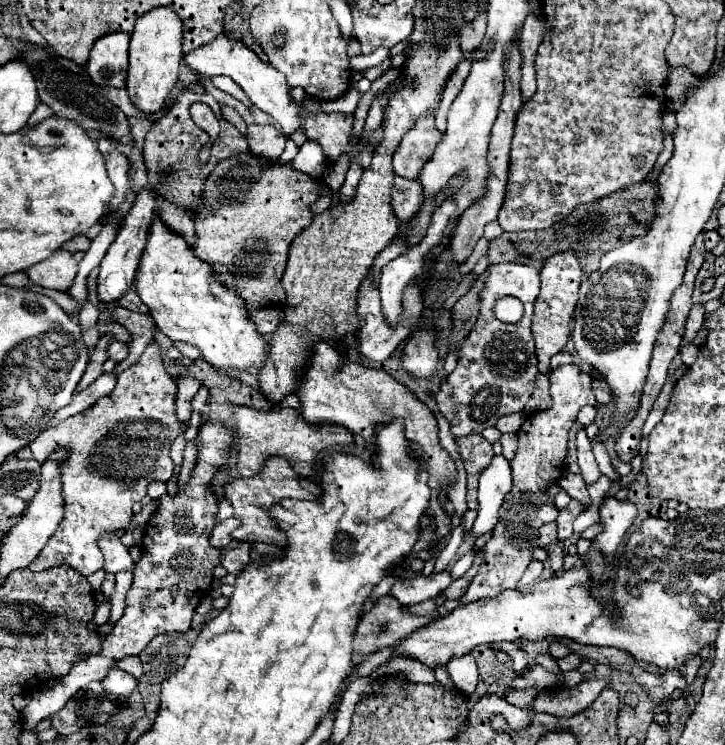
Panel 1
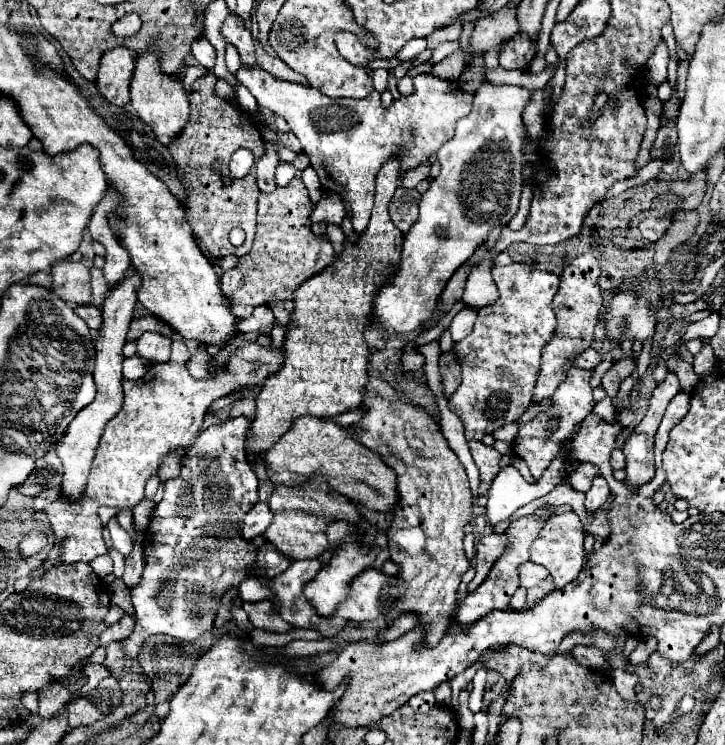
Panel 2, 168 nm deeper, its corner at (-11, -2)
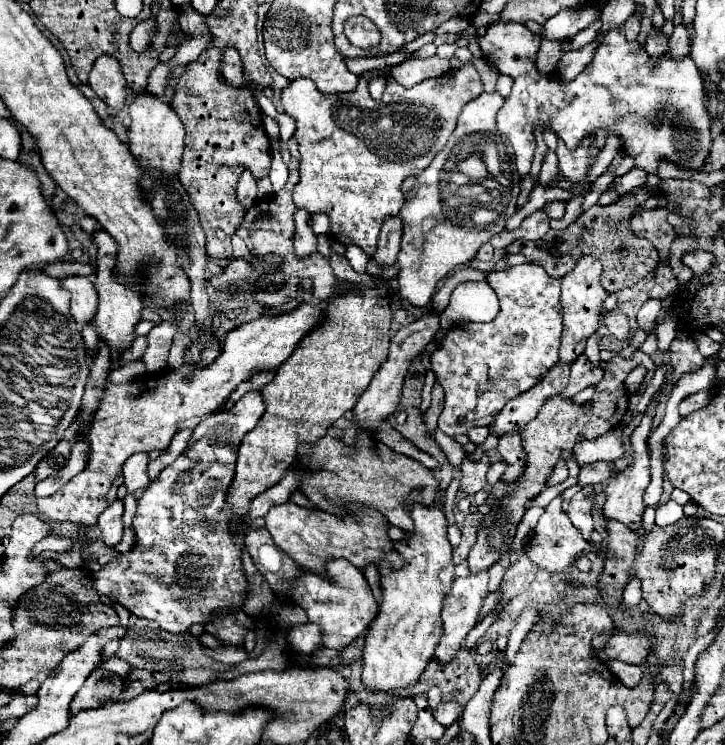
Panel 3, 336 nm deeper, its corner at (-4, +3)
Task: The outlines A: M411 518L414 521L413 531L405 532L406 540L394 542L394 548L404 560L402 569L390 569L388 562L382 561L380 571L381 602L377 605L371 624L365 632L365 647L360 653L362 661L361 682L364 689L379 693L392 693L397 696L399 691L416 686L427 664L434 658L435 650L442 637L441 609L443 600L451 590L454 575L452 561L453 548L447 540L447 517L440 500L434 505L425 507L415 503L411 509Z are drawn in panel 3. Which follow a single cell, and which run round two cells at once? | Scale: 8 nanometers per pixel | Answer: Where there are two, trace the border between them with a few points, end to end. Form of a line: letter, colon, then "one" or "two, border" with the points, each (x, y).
A: one

